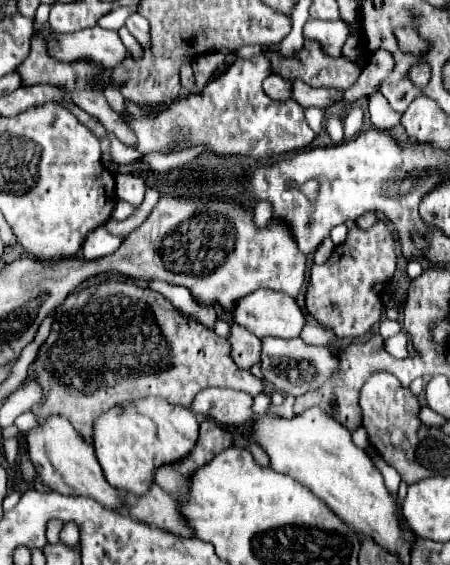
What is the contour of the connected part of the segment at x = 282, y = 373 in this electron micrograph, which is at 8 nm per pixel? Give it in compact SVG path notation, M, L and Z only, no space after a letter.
M268 336L266 340L262 340L262 356L260 356L262 380L272 384L284 394L302 396L308 390L316 390L326 382L326 378L332 376L334 370L336 370L336 358L324 346L306 346L300 338L278 340Z

